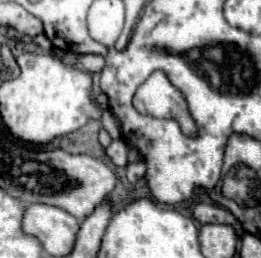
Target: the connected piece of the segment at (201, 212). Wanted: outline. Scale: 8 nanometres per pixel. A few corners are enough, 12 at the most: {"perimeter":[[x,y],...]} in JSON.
{"perimeter":[[216,204],[194,206],[200,224],[226,224],[240,236],[240,222]]}

